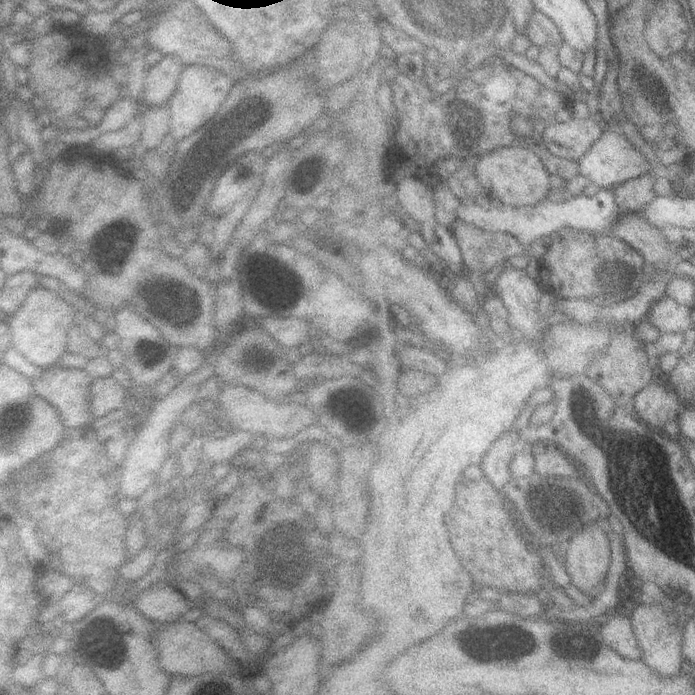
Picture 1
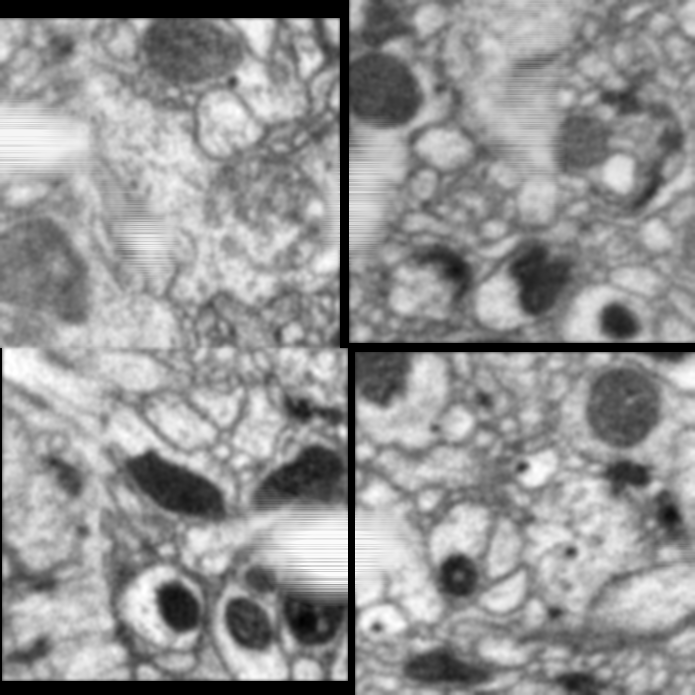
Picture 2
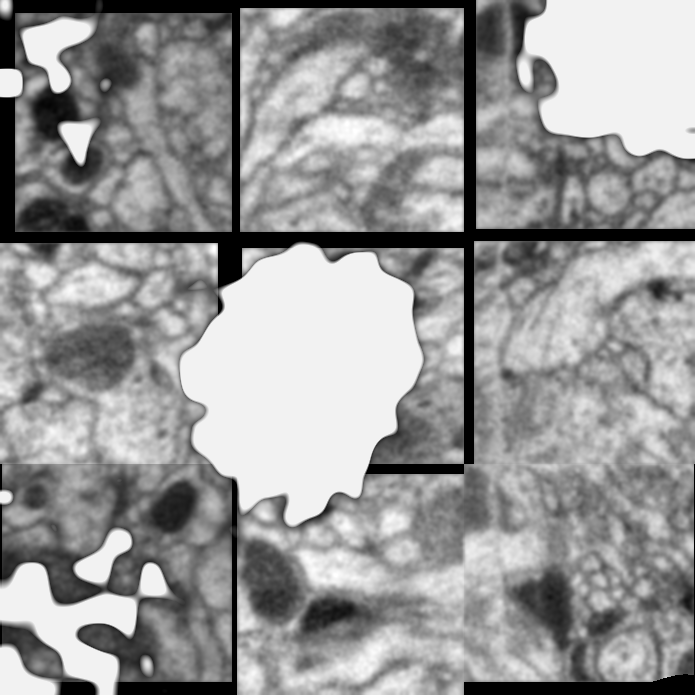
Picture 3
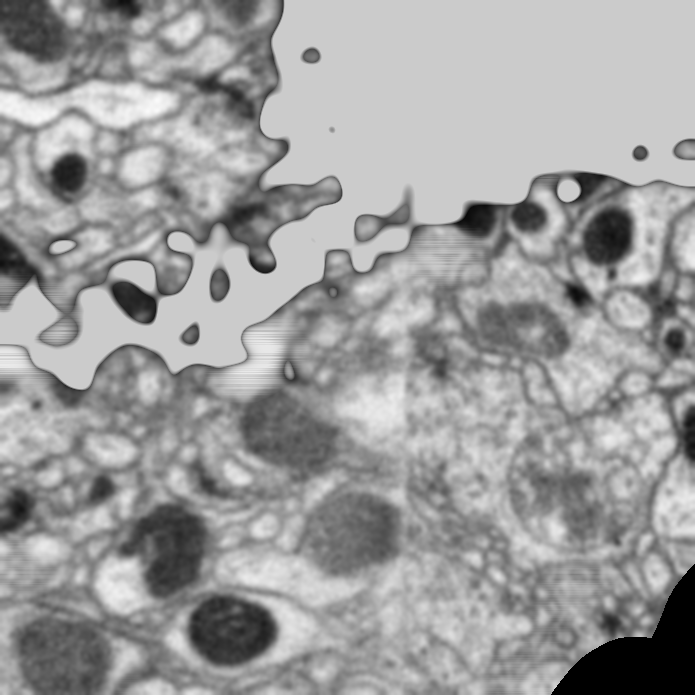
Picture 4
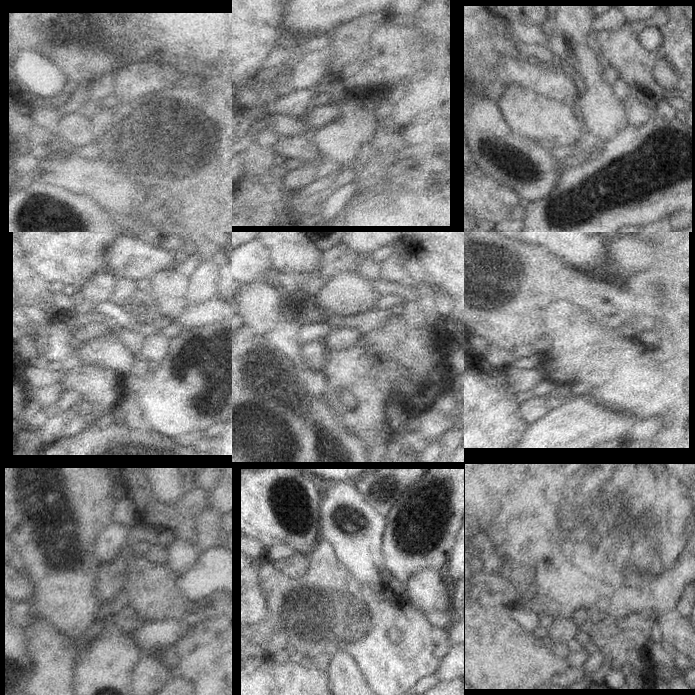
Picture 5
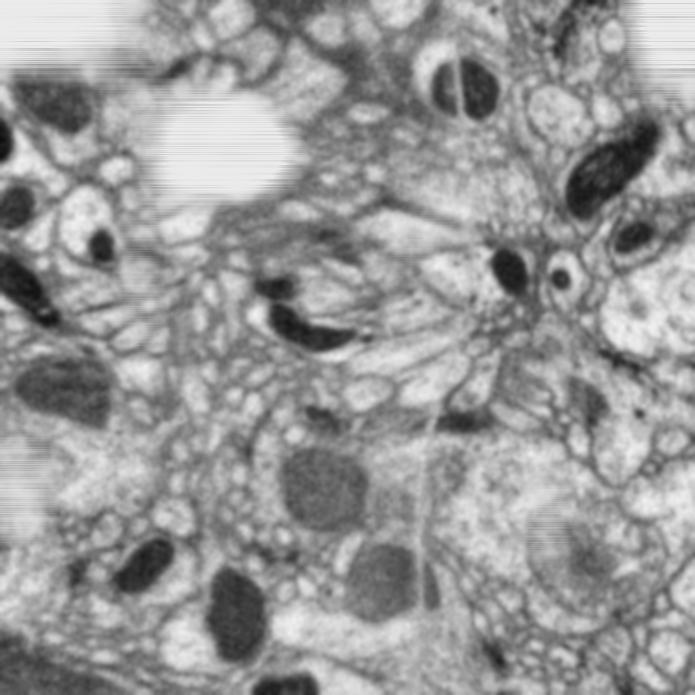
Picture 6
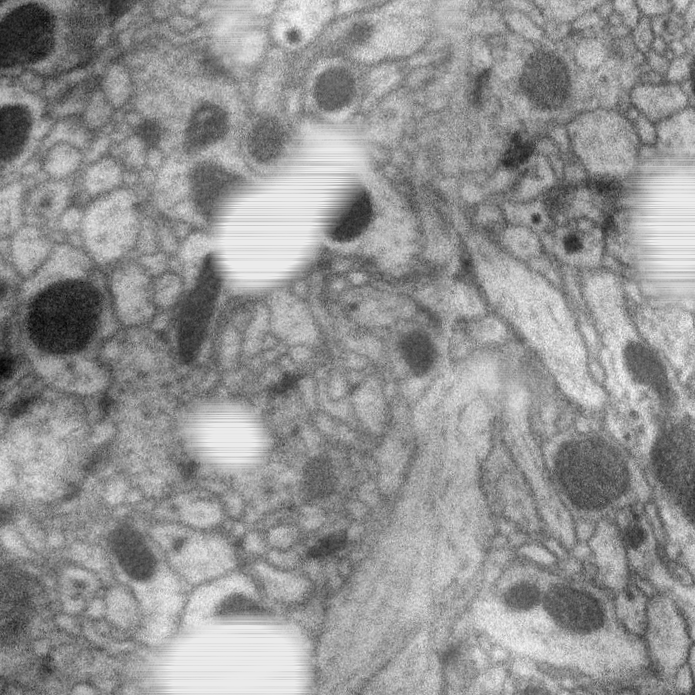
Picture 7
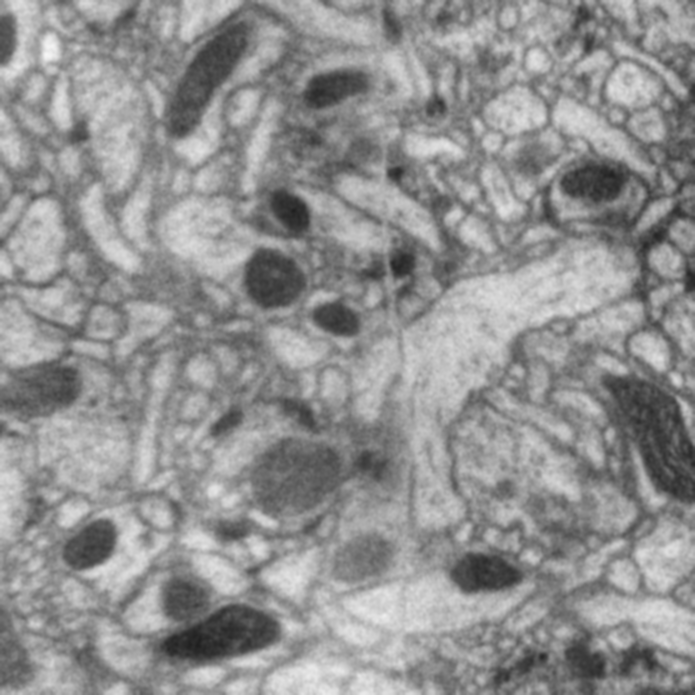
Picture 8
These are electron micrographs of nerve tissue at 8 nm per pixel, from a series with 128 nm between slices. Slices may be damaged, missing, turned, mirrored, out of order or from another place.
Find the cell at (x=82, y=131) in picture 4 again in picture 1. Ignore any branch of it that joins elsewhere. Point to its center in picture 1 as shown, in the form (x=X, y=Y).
(x=39, y=327)

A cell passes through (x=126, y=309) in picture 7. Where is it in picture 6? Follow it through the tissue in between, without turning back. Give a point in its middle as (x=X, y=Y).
(x=101, y=288)

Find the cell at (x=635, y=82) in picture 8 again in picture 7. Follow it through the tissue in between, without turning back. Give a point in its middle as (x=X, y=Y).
(x=687, y=136)

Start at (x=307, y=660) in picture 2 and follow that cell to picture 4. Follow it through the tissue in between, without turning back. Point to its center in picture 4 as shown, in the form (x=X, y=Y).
(x=628, y=309)

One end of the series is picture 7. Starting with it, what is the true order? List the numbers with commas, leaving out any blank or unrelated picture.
7, 1, 8, 3, 6, 4, 5, 2

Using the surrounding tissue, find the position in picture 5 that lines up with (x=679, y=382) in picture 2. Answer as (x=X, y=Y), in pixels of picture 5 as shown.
(x=547, y=253)

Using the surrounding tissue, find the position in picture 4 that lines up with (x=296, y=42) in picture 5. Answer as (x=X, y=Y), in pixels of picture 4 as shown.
(x=262, y=217)

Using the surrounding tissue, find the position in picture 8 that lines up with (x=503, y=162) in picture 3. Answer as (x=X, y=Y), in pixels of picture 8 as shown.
(x=383, y=196)

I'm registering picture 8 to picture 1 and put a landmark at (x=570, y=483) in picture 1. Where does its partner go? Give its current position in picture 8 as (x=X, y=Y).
(x=577, y=424)

